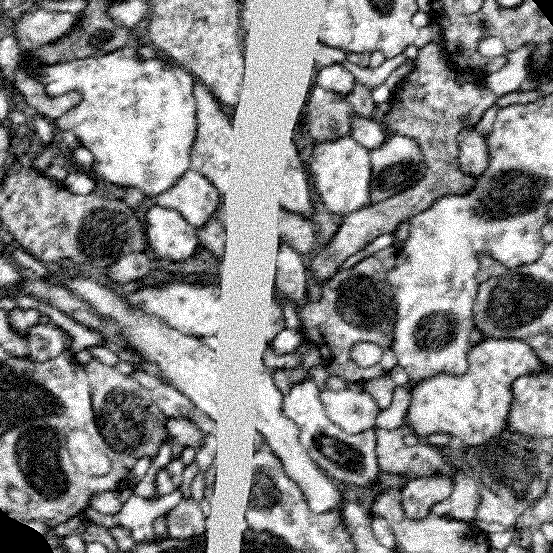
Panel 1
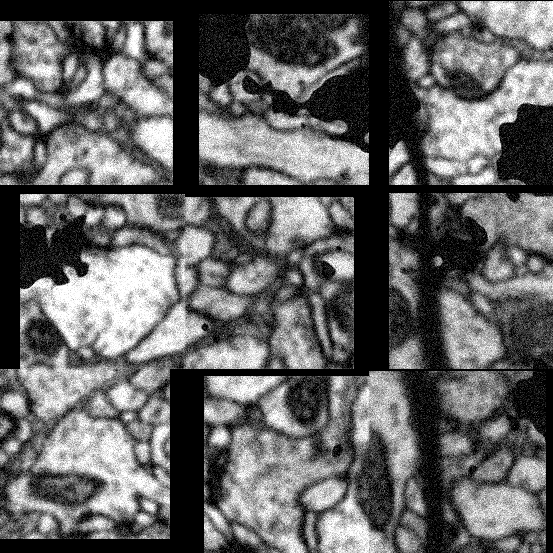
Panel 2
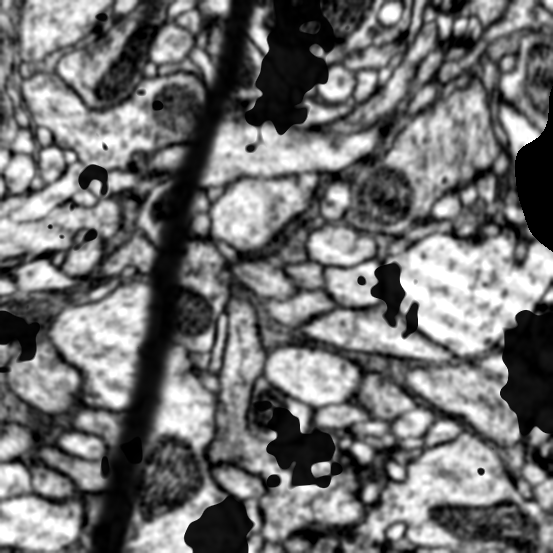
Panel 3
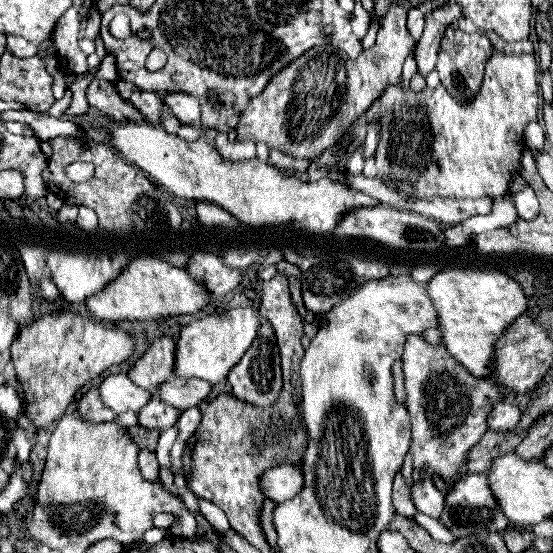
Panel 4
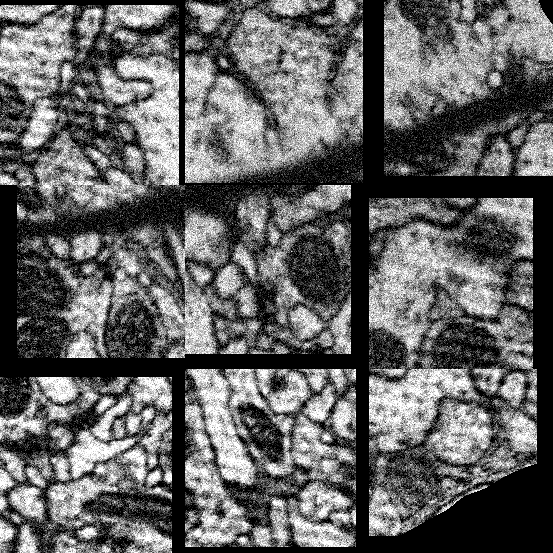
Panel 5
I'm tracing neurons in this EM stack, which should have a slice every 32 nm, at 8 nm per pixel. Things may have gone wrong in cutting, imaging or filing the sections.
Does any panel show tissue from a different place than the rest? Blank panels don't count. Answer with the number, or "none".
none

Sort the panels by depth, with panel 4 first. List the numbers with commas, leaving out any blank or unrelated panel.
4, 2, 3, 1, 5

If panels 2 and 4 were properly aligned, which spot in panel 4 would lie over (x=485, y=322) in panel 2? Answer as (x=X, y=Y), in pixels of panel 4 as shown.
(x=510, y=279)

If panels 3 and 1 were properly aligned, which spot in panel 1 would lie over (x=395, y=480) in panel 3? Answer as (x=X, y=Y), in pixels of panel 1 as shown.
(x=384, y=53)

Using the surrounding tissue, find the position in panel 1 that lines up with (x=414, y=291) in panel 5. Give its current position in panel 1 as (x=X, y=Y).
(x=454, y=263)

